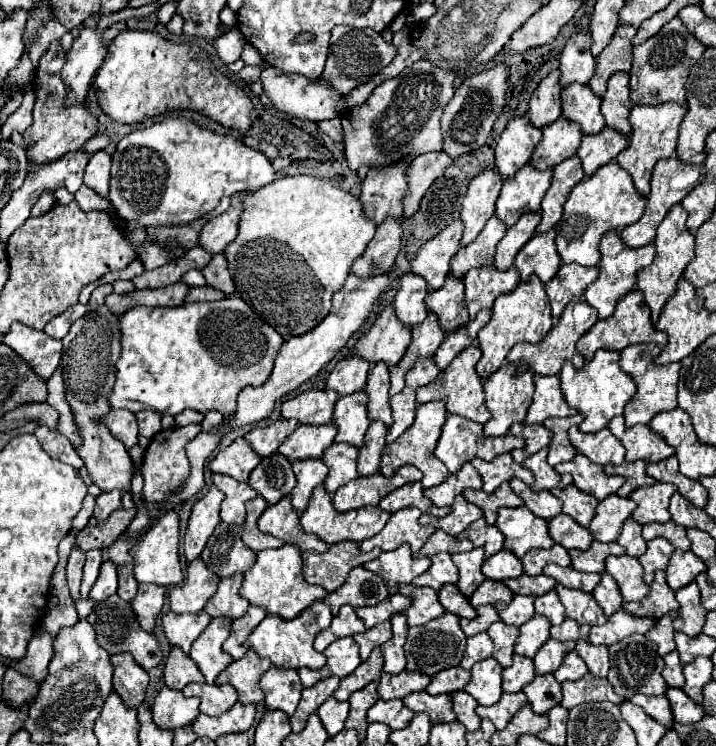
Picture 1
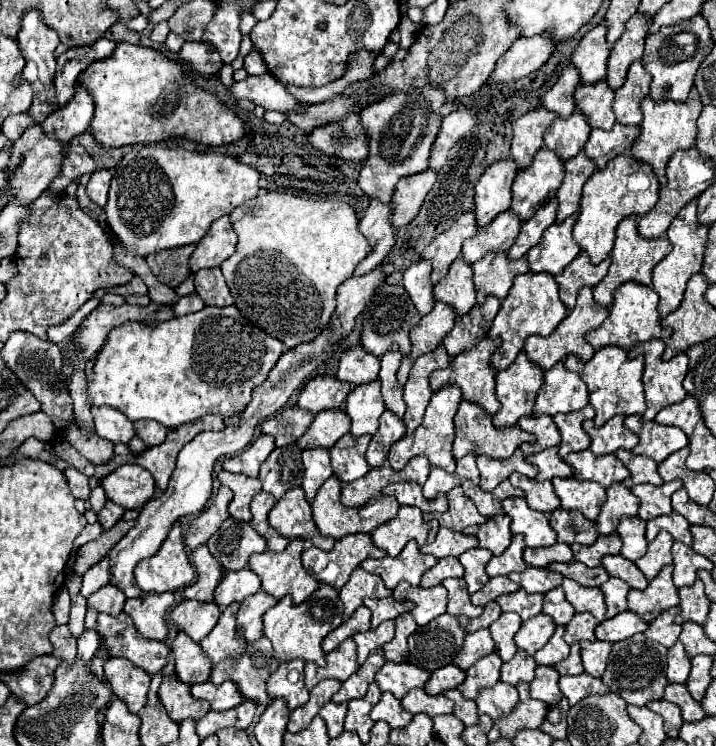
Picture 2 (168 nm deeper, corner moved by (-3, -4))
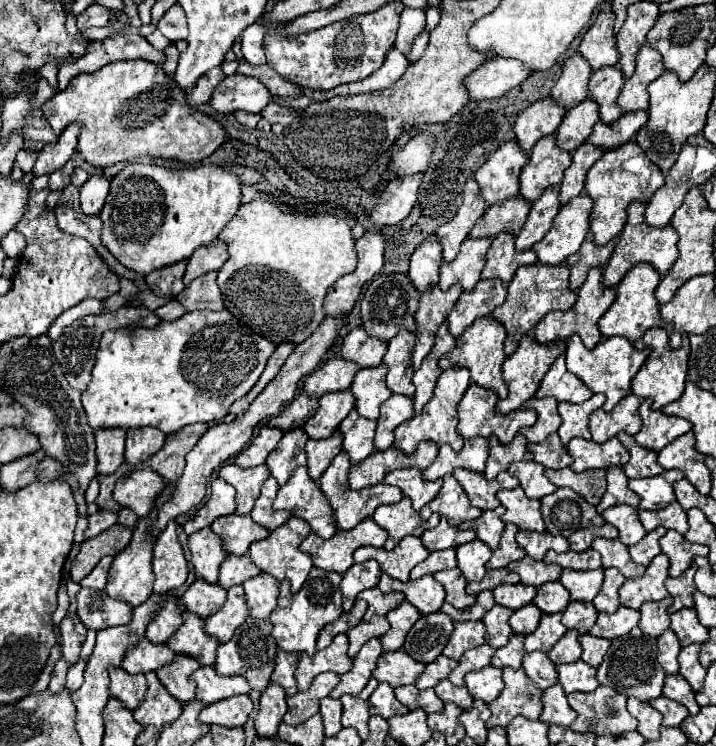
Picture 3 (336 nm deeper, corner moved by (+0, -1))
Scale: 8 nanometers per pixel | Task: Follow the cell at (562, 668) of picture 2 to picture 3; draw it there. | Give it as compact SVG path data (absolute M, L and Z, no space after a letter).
M569 629L569 631L561 637L561 641L557 641L559 645L555 645L555 647L549 651L549 657L551 657L551 661L553 661L555 665L579 661L579 657L581 657L581 645L579 645L577 637L579 637L579 631Z

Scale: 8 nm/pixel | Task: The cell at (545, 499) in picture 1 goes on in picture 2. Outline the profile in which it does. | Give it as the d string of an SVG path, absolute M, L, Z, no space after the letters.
M510 474L508 478L516 488L524 490L526 502L532 510L550 514L552 510L560 508L558 496L554 496L552 482L536 482L536 480L526 480L522 474Z

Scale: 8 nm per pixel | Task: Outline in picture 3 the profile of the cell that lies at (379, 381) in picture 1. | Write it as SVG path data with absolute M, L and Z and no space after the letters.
M401 329L391 341L389 349L383 357L383 363L389 367L387 373L387 385L391 393L401 395L415 395L415 385L411 381L413 369L411 369L411 349L415 345L415 333Z

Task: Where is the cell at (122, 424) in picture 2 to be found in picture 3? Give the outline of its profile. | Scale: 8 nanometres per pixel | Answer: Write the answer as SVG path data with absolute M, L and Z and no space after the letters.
M99 429L95 433L95 455L97 455L97 473L113 475L123 463L125 453L125 431L123 429Z

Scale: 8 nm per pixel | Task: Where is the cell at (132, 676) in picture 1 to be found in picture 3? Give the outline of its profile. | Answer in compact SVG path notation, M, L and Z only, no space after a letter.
M111 667L109 681L111 681L109 683L111 697L123 701L127 709L135 709L143 701L147 689L147 679L143 673L131 675L121 667Z

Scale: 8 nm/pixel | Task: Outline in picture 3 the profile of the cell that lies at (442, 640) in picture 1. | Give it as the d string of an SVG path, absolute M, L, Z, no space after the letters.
M441 611L421 615L421 619L407 633L403 650L415 661L431 663L437 659L437 655L441 655L443 647L447 645L451 627L453 627L451 617L447 617Z

